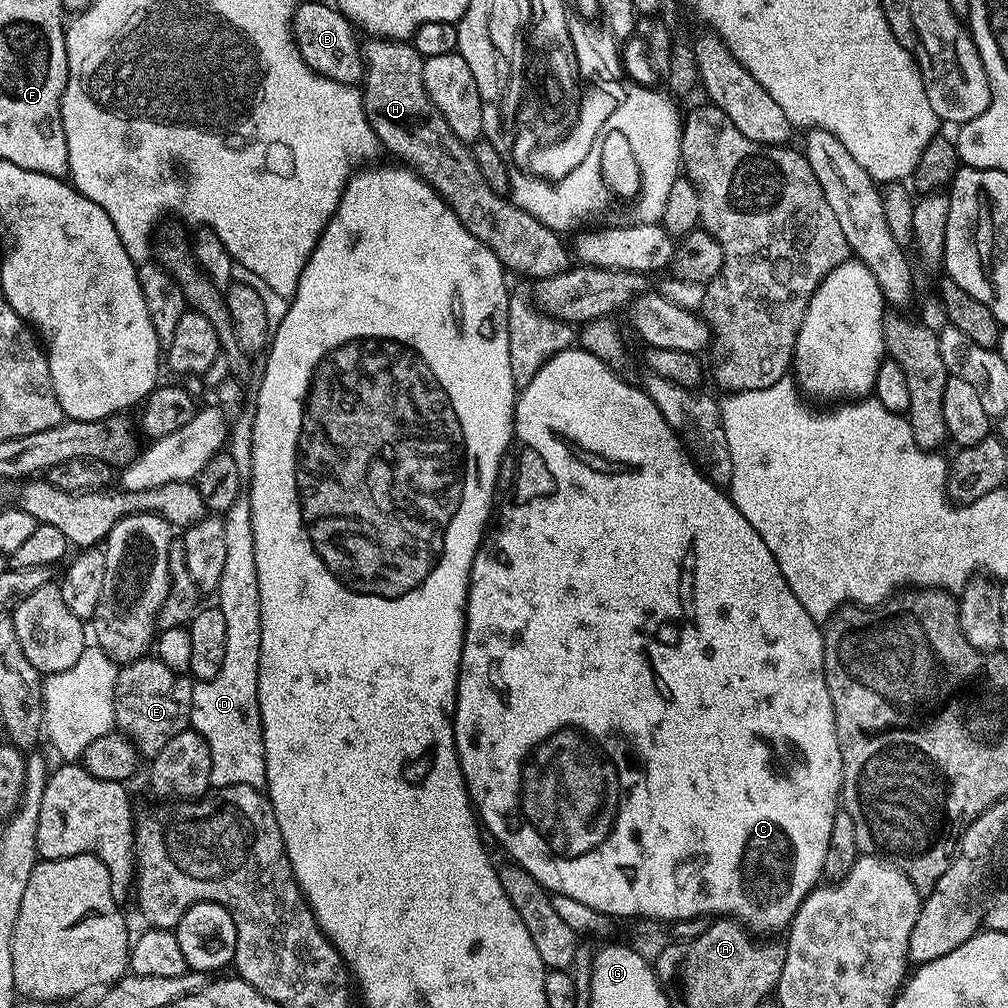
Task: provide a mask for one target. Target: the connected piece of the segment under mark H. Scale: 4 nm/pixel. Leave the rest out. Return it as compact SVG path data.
M372 38L369 44L363 45L362 51L364 53L364 66L366 75L362 81L362 95L364 97L364 116L370 122L372 133L375 134L377 140L380 141L383 151L386 153L393 152L397 156L395 159L401 165L407 166L412 171L418 173L421 178L427 182L435 190L442 199L444 199L450 206L450 210L454 210L454 214L458 214L458 218L462 222L462 226L466 226L470 230L470 234L474 234L474 238L478 238L478 242L482 242L486 246L490 246L490 250L494 250L494 254L501 262L504 263L505 269L509 273L517 272L520 276L532 276L531 278L539 278L541 276L553 276L559 272L566 272L570 267L569 249L564 249L561 233L555 232L550 226L542 226L542 222L538 222L538 218L534 218L534 214L526 214L526 210L522 210L516 204L513 204L508 196L499 196L494 194L494 190L490 190L490 186L486 186L486 178L482 178L482 170L478 170L478 162L474 162L472 157L472 149L467 143L460 141L454 134L454 131L447 124L446 118L442 118L442 114L438 110L438 106L434 106L434 102L430 102L430 98L426 94L426 86L422 82L422 70L424 69L424 57L418 54L418 50L413 48L411 43L402 41L400 38Z

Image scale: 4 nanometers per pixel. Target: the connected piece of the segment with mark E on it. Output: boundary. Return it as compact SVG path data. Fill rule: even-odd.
M141 658L132 664L123 665L117 671L114 686L114 718L116 728L123 732L133 744L141 757L151 758L174 738L174 734L185 731L192 719L192 685L193 681L185 673L170 670L162 661L155 658Z

